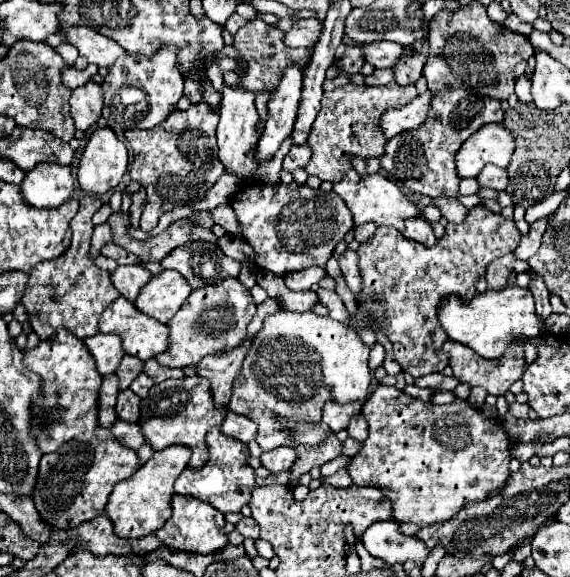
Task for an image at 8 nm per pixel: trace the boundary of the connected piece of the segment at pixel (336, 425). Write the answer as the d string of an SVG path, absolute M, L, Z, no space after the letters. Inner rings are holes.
M327 401L323 405L323 421L331 427L333 433L345 429L351 421L351 417L355 417L357 413L361 413L361 403L335 403L335 401Z

